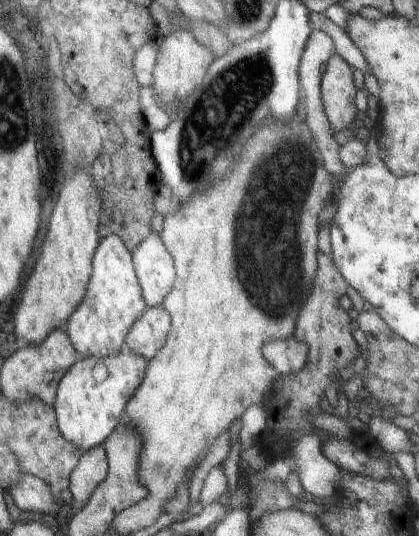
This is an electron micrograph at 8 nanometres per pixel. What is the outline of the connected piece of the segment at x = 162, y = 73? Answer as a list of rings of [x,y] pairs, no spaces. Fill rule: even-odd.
[[[174,30],[172,34],[166,36],[159,46],[159,53],[153,68],[153,85],[151,86],[159,106],[172,104],[176,98],[178,100],[186,98],[200,84],[206,74],[206,69],[214,59],[213,52],[200,44],[190,30]]]

